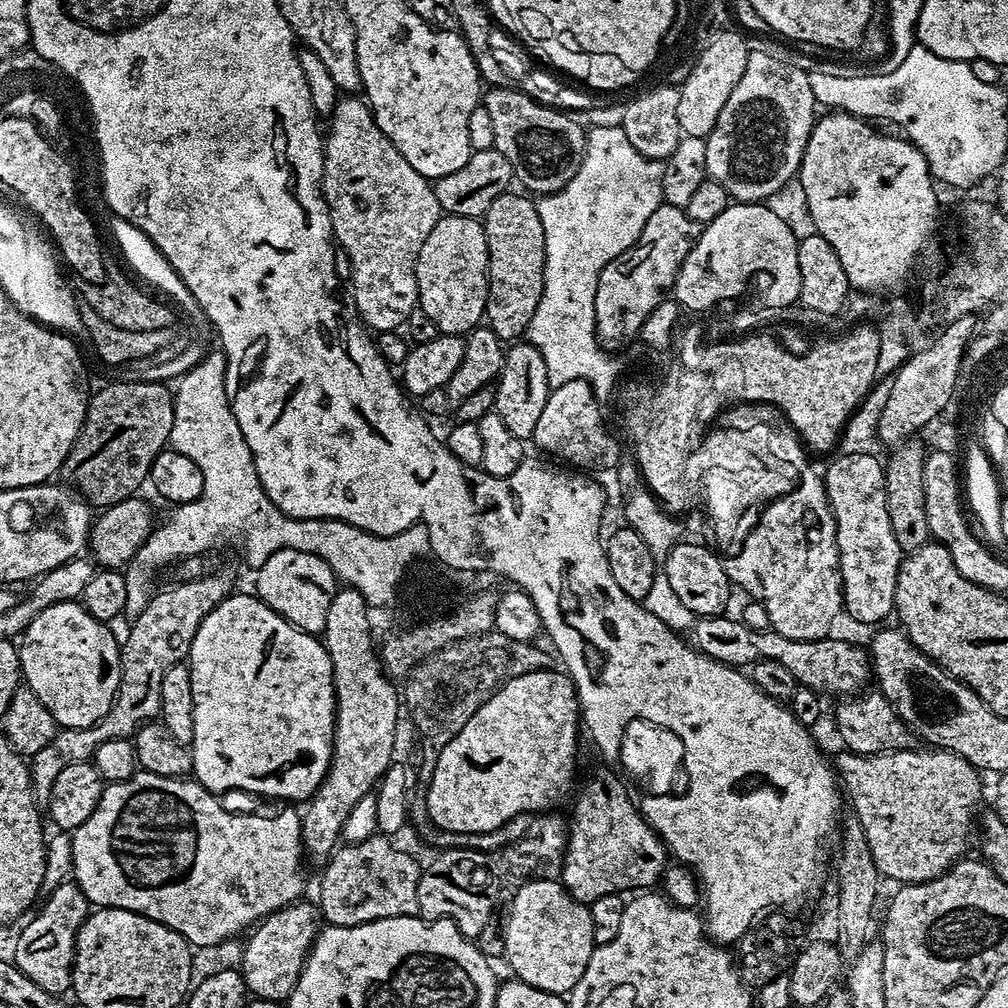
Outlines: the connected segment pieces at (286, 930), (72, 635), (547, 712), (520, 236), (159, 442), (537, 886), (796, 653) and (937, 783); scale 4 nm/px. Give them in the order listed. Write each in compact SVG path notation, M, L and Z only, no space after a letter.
M304 903L287 904L255 925L256 933L249 938L238 967L244 973L249 993L257 1000L287 1001L302 974L312 944L322 928L319 907L315 903Z
M63 600L54 606L46 606L30 622L30 626L19 641L20 670L23 683L34 694L38 694L38 702L50 710L60 728L89 728L94 726L110 710L120 685L120 646L121 641L111 632L109 625L103 620L94 618L76 600Z
M540 668L537 672L523 672L521 676L515 676L512 680L507 680L505 684L499 685L496 691L488 697L485 704L478 709L458 730L458 746L456 746L456 794L450 794L450 816L440 816L439 822L436 823L437 829L444 831L492 831L496 827L502 826L508 819L514 818L515 815L524 813L540 814L545 810L552 810L556 803L567 794L572 788L572 775L576 772L576 739L582 736L582 713L580 710L580 701L576 698L576 685L572 683L572 677L567 671L559 670L556 672L552 668Z
M516 190L503 192L485 210L482 223L488 247L488 297L484 320L487 327L498 334L505 342L516 342L527 333L530 318L534 318L534 310L538 310L538 302L542 302L544 289L544 271L546 270L546 234L542 230L542 218L538 218L536 200L531 195L519 196Z
M126 381L108 384L97 396L95 393L89 399L84 426L62 465L63 483L100 510L133 496L136 487L148 480L154 458L158 458L158 454L169 447L170 430L174 426L174 392L167 387L169 385L164 382Z
M559 879L530 880L519 886L521 888L513 894L512 905L508 908L508 922L502 926L505 938L503 959L508 960L509 966L512 967L511 975L515 979L555 996L571 993L590 962L592 949L596 947L592 909L581 900L575 900Z
M732 614L699 617L694 624L695 632L695 647L718 662L751 666L760 660L773 659L790 670L797 685L813 688L821 694L827 693L826 691L856 694L870 680L869 653L865 649L863 652L858 645L851 644L848 640L787 640L782 638L782 634L771 630L750 630L750 626L746 626L743 620Z
M921 748L922 750L896 750L894 752L884 752L885 750L863 756L860 753L840 750L836 758L833 757L833 765L835 766L837 775L842 779L844 790L848 799L853 806L853 815L857 816L864 828L867 842L874 858L875 866L878 868L879 875L896 880L898 884L921 884L924 881L930 881L941 876L948 871L965 852L972 834L972 826L974 824L974 812L978 804L978 800L982 796L982 782L980 780L981 773L979 769L973 767L972 764L966 762L964 758L955 752L946 752L943 749Z

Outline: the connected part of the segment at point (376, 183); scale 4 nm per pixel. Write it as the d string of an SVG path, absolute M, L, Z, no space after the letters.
M348 94L337 99L336 108L327 124L326 135L323 137L324 201L328 203L335 243L342 252L344 247L348 264L352 267L352 300L356 303L355 311L373 333L403 329L410 314L418 306L418 250L422 250L422 242L426 242L430 230L434 230L442 215L436 189L433 181L418 174L418 170L414 170L414 166L410 166L410 162L398 154L398 146L394 146L394 142L382 134L378 122L372 117L371 108L359 95Z

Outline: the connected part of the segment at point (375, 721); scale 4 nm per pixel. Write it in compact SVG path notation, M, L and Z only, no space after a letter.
M341 587L334 594L334 602L330 602L330 611L326 614L326 626L322 633L324 649L330 654L336 687L336 743L332 754L332 767L328 769L324 781L305 807L309 808L303 809L300 821L307 859L312 859L317 866L323 865L341 843L344 823L346 818L350 818L350 810L354 810L359 799L370 795L393 763L391 755L394 749L394 728L400 717L400 705L395 701L394 686L390 686L371 642L368 606L357 588Z

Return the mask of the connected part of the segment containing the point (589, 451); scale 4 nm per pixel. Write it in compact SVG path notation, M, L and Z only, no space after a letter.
M585 380L566 382L566 386L551 389L542 414L539 415L538 424L534 427L531 443L536 443L542 451L565 460L560 462L576 470L615 469L622 460L620 444L612 437L611 430L604 425L600 408L601 401L596 399L595 392Z

